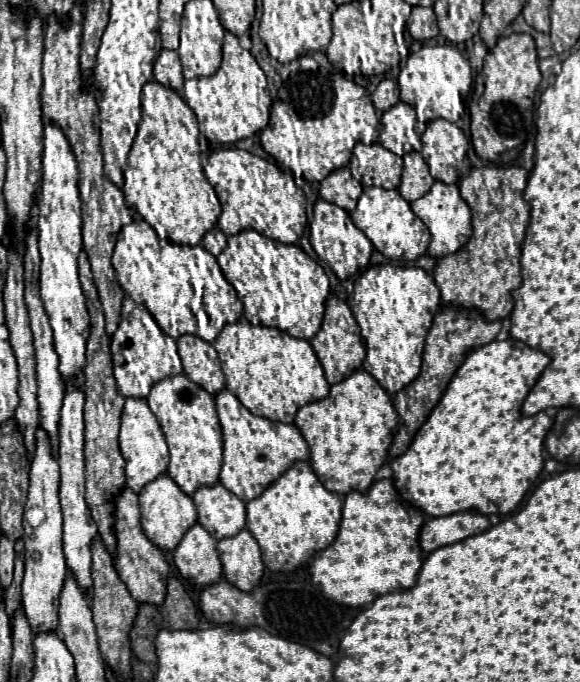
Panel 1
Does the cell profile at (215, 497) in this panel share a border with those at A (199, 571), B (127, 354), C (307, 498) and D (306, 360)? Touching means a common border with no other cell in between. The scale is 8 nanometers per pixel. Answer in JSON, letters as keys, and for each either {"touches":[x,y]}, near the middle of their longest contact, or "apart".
{"A":{"touches":[207,531]},"B":"apart","C":{"touches":[246,515]},"D":"apart"}

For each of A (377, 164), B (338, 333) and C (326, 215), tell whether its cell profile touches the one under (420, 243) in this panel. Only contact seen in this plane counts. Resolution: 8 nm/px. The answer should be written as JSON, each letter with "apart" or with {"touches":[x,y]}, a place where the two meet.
{"A":{"touches":[380,187]},"B":"apart","C":{"touches":[361,231]}}

